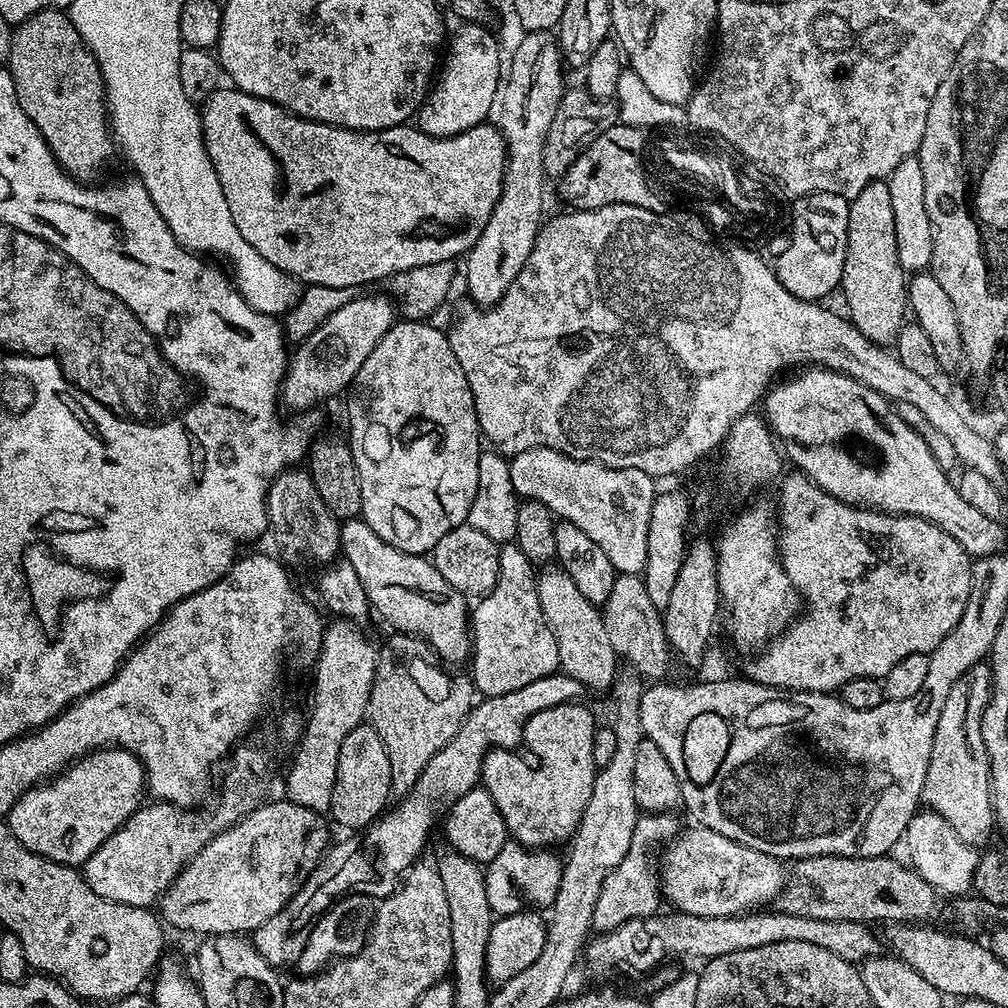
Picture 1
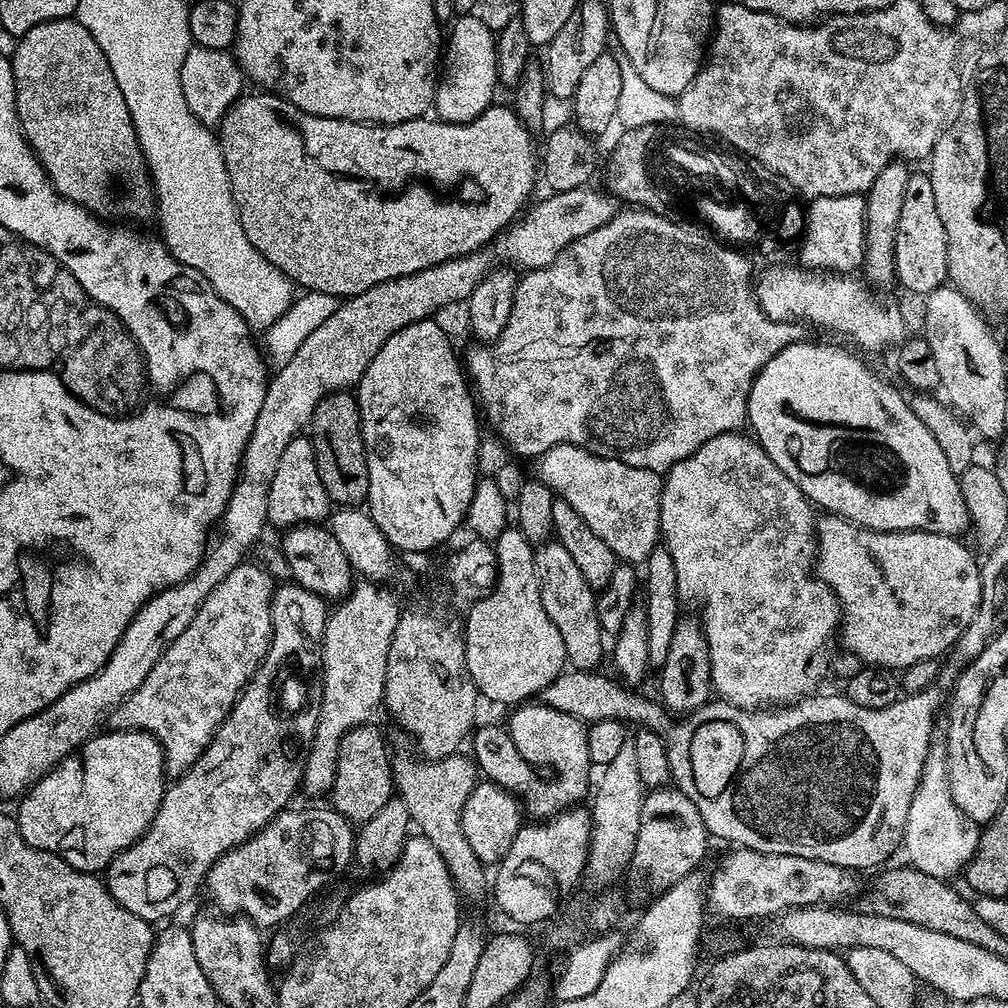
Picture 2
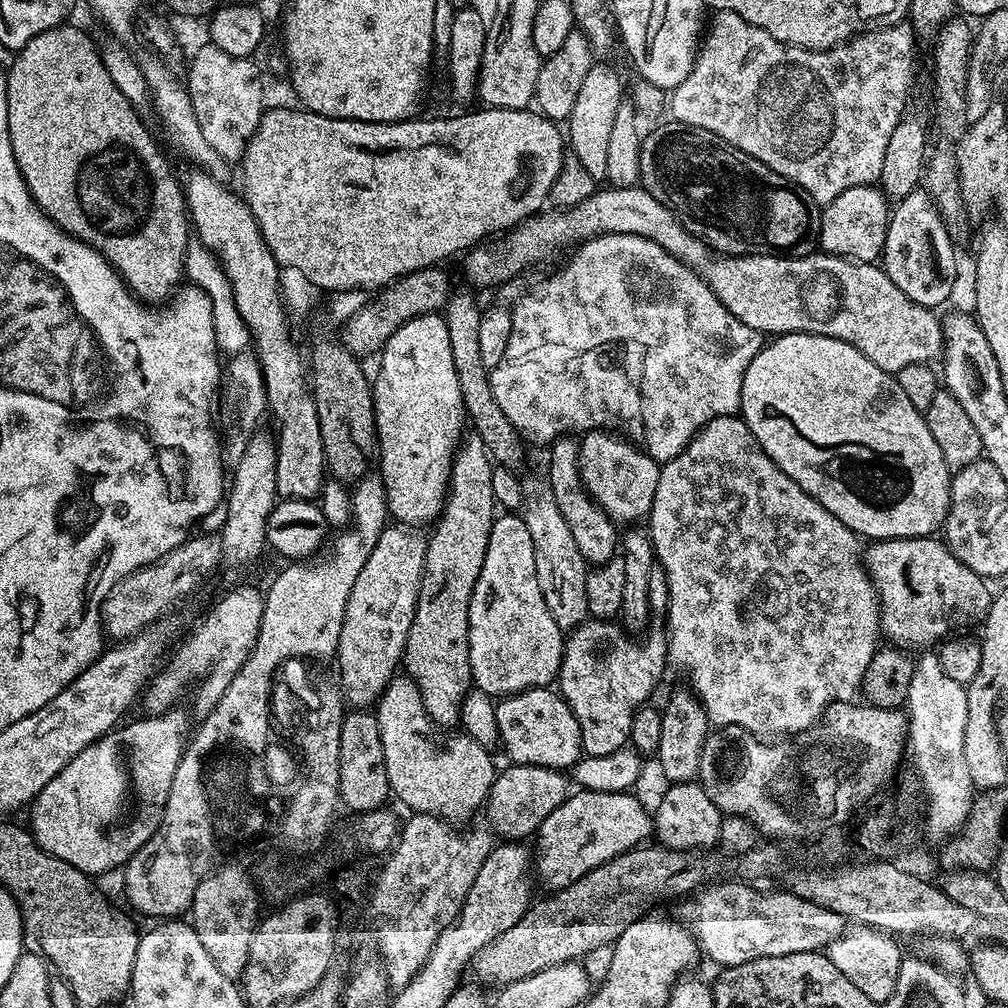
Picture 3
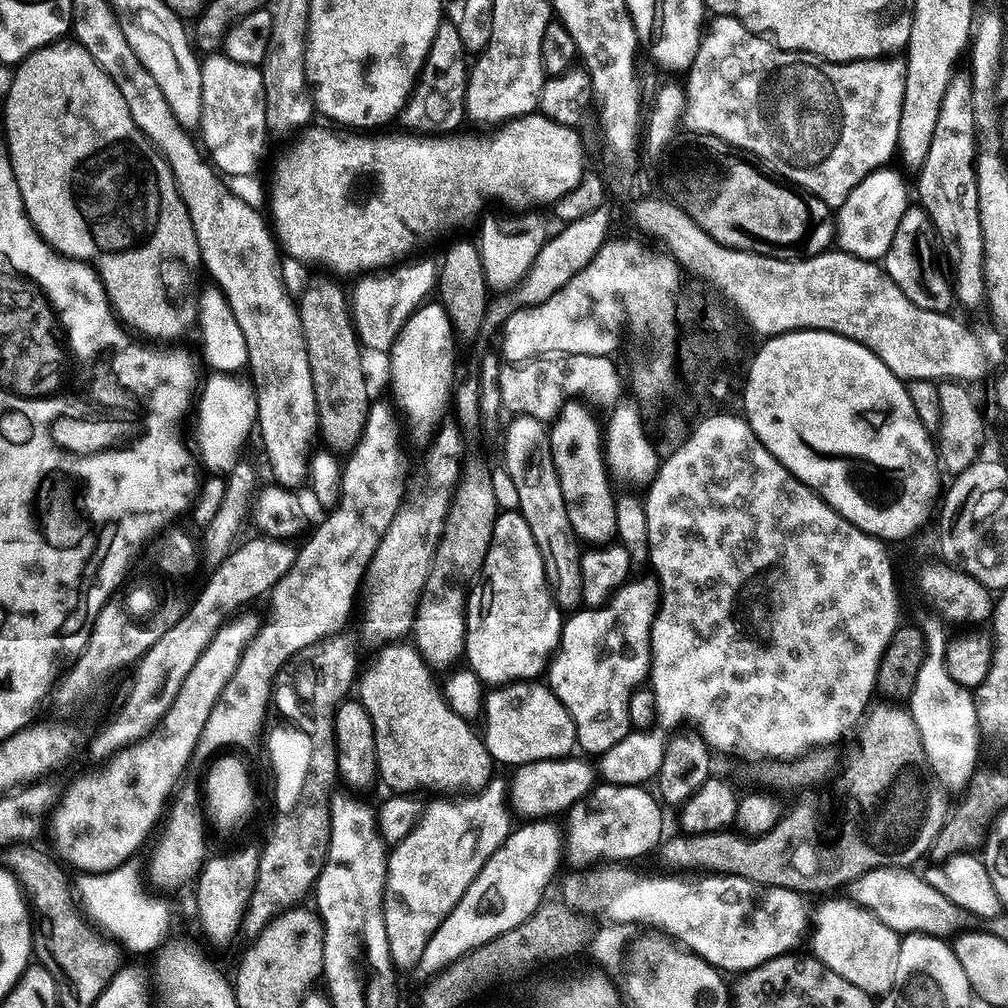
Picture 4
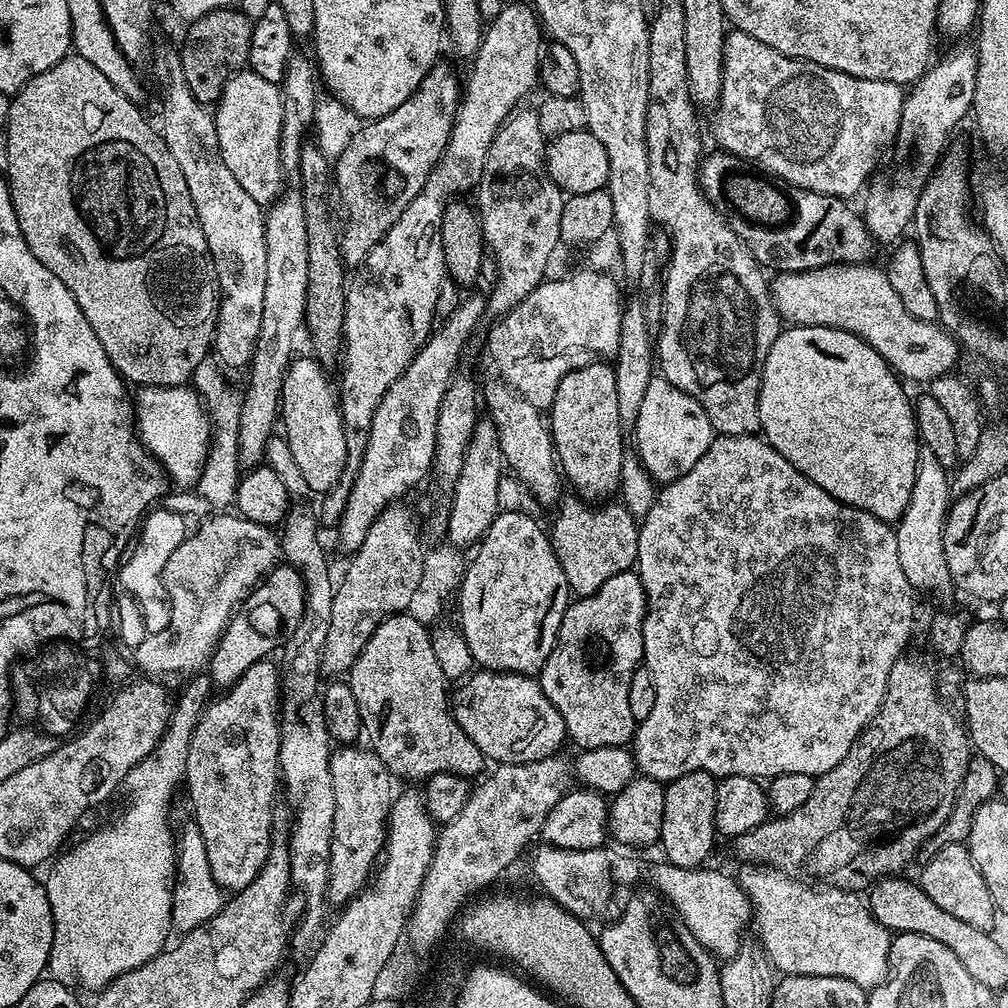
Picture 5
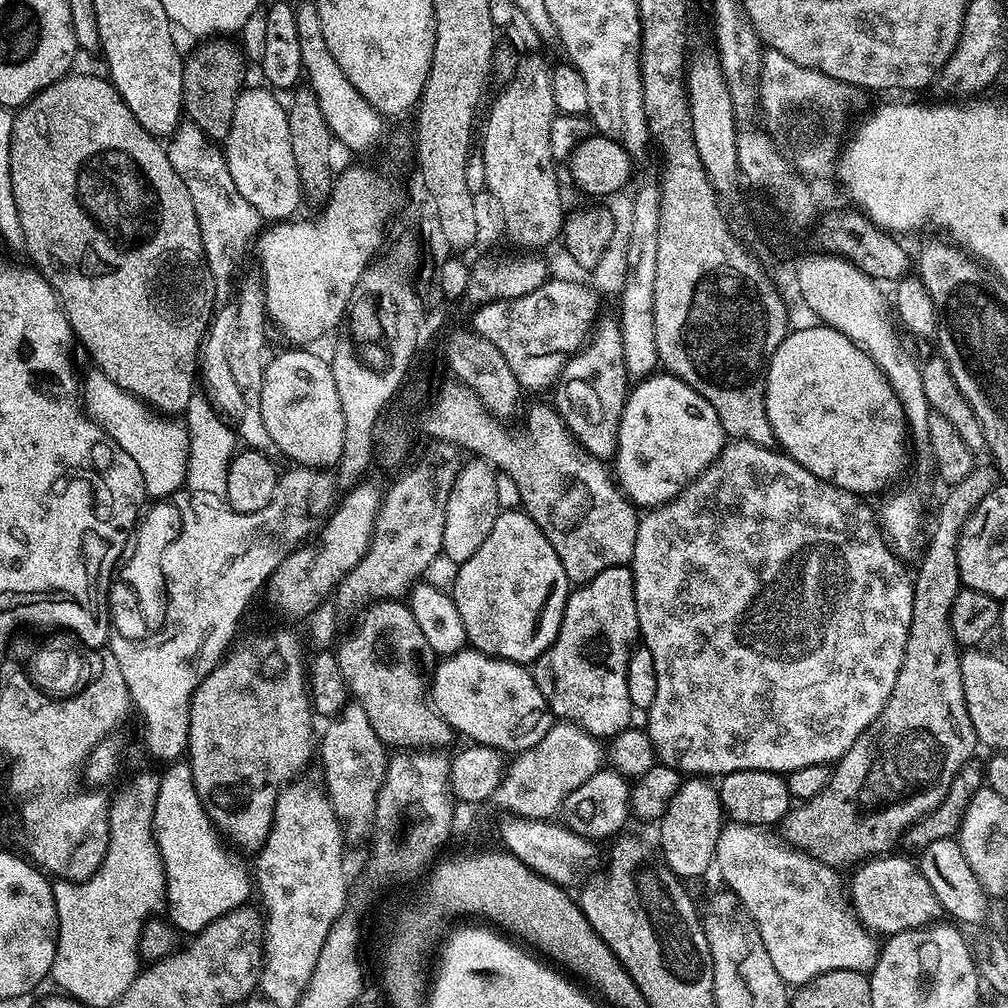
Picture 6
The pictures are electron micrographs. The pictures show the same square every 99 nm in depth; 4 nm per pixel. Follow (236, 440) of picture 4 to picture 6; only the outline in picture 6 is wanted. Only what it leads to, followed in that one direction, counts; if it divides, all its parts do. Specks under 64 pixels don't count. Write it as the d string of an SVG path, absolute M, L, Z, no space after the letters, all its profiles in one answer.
M92 370L88 377L82 380L82 407L91 416L92 423L97 424L109 438L116 443L134 462L138 462L138 470L142 470L142 482L145 493L152 498L172 498L185 487L185 476L187 474L188 456L188 431L183 423L174 424L173 419L163 418L161 415L153 414L143 400L137 396L131 396L124 392L106 374L99 370Z

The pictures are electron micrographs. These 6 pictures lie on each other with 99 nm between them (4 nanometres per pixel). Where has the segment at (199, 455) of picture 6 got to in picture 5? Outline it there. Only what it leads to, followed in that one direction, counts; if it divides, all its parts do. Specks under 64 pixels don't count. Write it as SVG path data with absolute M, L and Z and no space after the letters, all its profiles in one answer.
M199 359L192 371L191 385L196 394L202 397L210 417L211 439L203 470L196 483L196 491L214 510L231 507L235 501L236 486L239 483L238 438L241 411L245 404L245 389L226 382L221 370L210 360Z

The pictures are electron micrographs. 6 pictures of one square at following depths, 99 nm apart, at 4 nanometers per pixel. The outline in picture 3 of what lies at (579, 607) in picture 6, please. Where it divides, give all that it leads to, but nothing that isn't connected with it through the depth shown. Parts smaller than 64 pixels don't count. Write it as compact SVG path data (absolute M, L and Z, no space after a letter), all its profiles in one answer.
M666 574L660 580L649 584L650 623L647 644L639 644L619 623L589 618L567 633L564 641L564 657L560 663L558 691L563 696L580 727L580 747L584 756L609 756L625 747L632 738L634 714L649 703L648 695L668 668L668 635L666 619L668 614L668 583Z

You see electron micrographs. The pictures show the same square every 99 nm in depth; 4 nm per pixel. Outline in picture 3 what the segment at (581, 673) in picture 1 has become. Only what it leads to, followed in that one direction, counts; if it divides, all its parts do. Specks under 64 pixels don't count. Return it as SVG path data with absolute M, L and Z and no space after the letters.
M532 476L523 481L524 495L527 497L522 505L522 515L530 530L530 538L534 541L534 566L538 574L538 586L542 586L542 594L546 598L546 606L558 622L561 630L571 630L589 619L586 606L586 578L590 566L578 551L574 543L574 534L570 534L570 526L566 526L566 518L562 518L562 510L558 510L558 502L554 502L552 487L547 479Z

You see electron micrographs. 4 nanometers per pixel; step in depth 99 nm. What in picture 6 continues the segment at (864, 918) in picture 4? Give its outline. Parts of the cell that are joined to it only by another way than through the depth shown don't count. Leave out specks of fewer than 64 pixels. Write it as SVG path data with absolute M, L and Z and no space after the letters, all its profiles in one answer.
M729 823L718 838L715 867L725 880L727 891L734 893L748 916L756 924L757 933L765 943L774 968L788 986L803 986L817 977L836 970L854 970L867 973L876 964L878 944L873 935L856 919L840 897L841 873L814 859L809 852L802 852L775 836L775 831L764 826Z

